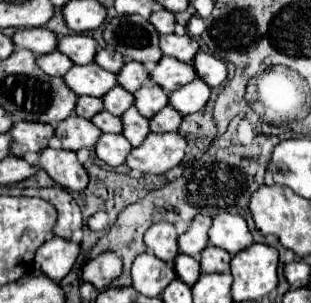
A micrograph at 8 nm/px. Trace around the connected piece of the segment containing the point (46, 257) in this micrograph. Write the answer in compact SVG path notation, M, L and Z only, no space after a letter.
M54 236L38 248L34 266L42 270L46 276L50 276L52 280L60 282L72 270L72 264L80 256L80 250L82 246L78 242Z

